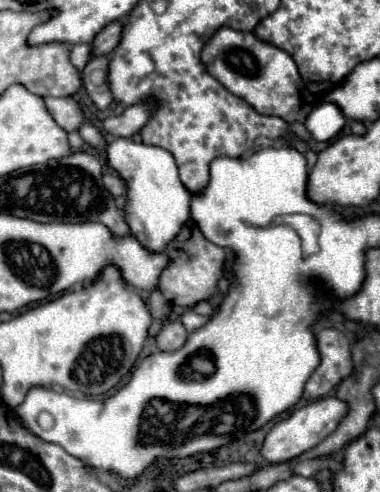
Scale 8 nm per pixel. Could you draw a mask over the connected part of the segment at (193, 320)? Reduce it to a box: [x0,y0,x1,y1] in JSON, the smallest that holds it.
[180,310,208,332]

